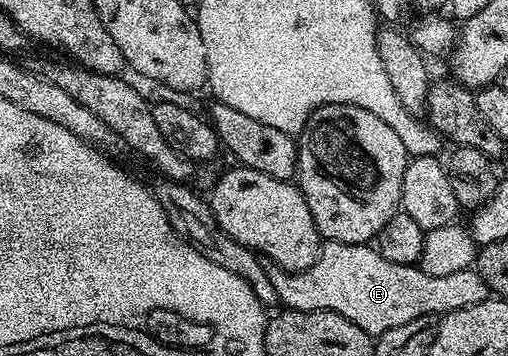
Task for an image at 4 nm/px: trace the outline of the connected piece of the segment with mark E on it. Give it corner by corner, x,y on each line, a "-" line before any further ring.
329,241
323,246
320,257
305,273
286,273
275,267
268,269
270,283
280,296
280,305
288,309
297,309
313,313
314,311
328,311
337,313
350,319
362,331
379,335
390,331
390,327
402,327
402,323
410,323
410,319
418,319
422,315
436,317
446,313
453,313
462,307
474,307
474,303
489,300
488,285
478,275
475,268
457,271
454,275
440,275
434,277
426,275
416,265
399,265
390,263
390,259
382,259
382,255
371,244
343,245
337,241

